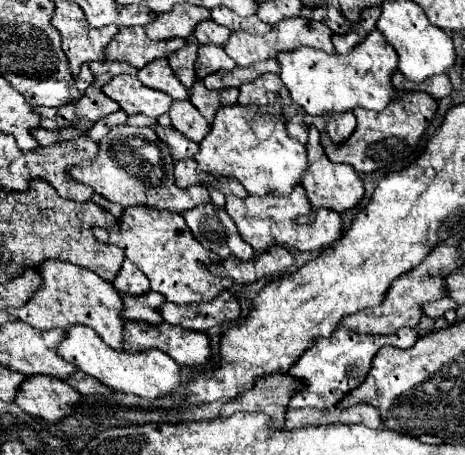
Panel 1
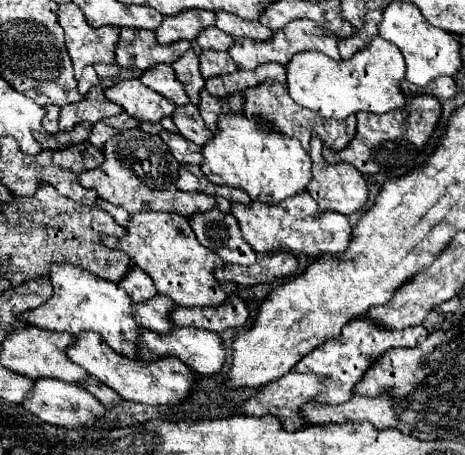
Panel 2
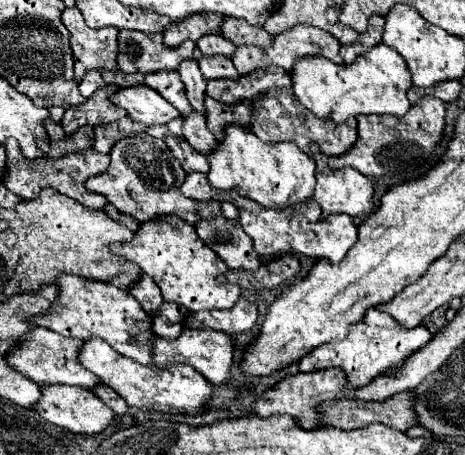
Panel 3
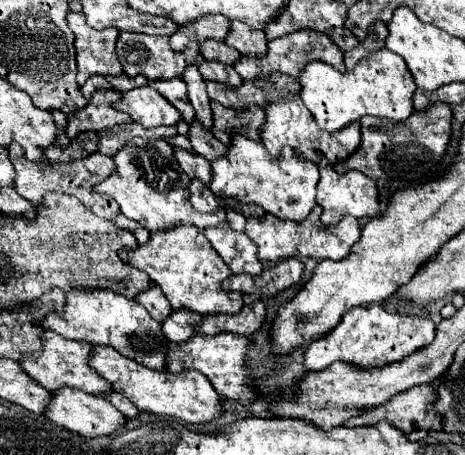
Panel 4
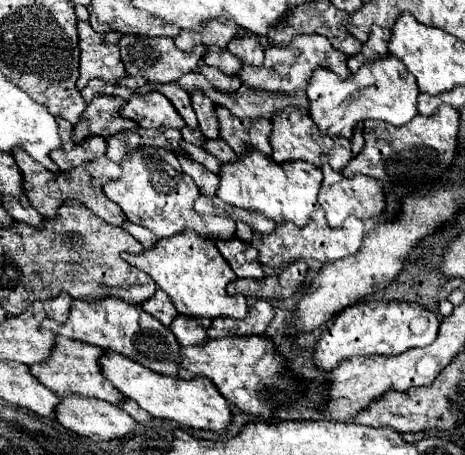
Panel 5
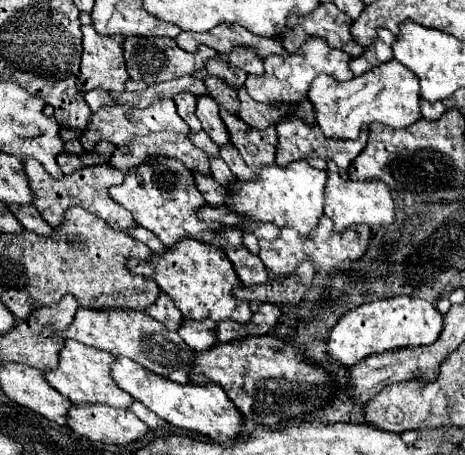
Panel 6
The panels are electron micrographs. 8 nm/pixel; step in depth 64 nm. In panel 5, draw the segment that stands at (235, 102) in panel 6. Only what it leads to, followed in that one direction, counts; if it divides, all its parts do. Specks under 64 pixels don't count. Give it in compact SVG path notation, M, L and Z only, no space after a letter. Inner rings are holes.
M206 64L200 68L200 72L206 76L206 80L208 80L218 92L234 94L234 90L232 90L232 78L230 78L230 76L224 76L222 72L216 72L216 68L208 68Z

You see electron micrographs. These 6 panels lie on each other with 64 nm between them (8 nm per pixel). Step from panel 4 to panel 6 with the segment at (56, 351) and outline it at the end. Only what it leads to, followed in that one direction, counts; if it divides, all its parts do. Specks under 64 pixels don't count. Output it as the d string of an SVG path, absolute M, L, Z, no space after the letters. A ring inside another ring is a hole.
M66 340L64 350L60 352L60 362L56 370L46 372L46 380L52 382L60 394L70 398L74 404L108 404L112 408L130 408L134 398L116 386L112 380L112 362L114 356L108 352L96 352L96 348L84 348L84 344L76 344L76 340Z

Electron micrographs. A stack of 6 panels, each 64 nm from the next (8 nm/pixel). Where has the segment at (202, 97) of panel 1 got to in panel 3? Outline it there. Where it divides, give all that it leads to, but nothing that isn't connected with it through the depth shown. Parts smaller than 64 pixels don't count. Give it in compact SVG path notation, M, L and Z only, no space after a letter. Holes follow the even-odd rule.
M206 96L206 108L208 108L208 130L216 136L216 140L224 140L224 130L226 126L230 126L234 122L234 110L228 108L226 104L220 104L218 100L212 100L210 96Z

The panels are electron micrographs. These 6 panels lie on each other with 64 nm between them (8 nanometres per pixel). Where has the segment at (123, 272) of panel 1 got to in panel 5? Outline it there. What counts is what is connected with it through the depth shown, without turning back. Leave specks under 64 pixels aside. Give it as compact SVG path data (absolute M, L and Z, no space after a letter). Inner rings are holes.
M158 288L156 294L152 296L152 300L146 300L146 302L142 304L142 308L144 308L144 312L148 312L148 314L152 314L156 320L160 320L164 326L170 326L170 324L174 322L174 318L178 316L178 312L176 312L176 308L174 308L170 296L164 294L160 288Z

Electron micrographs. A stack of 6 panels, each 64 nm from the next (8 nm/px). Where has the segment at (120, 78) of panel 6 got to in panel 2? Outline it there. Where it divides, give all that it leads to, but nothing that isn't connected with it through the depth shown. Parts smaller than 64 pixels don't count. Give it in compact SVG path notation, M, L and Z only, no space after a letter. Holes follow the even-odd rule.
M60 4L58 20L66 32L66 48L74 64L76 80L80 80L86 66L114 64L120 28L92 28L76 4Z

